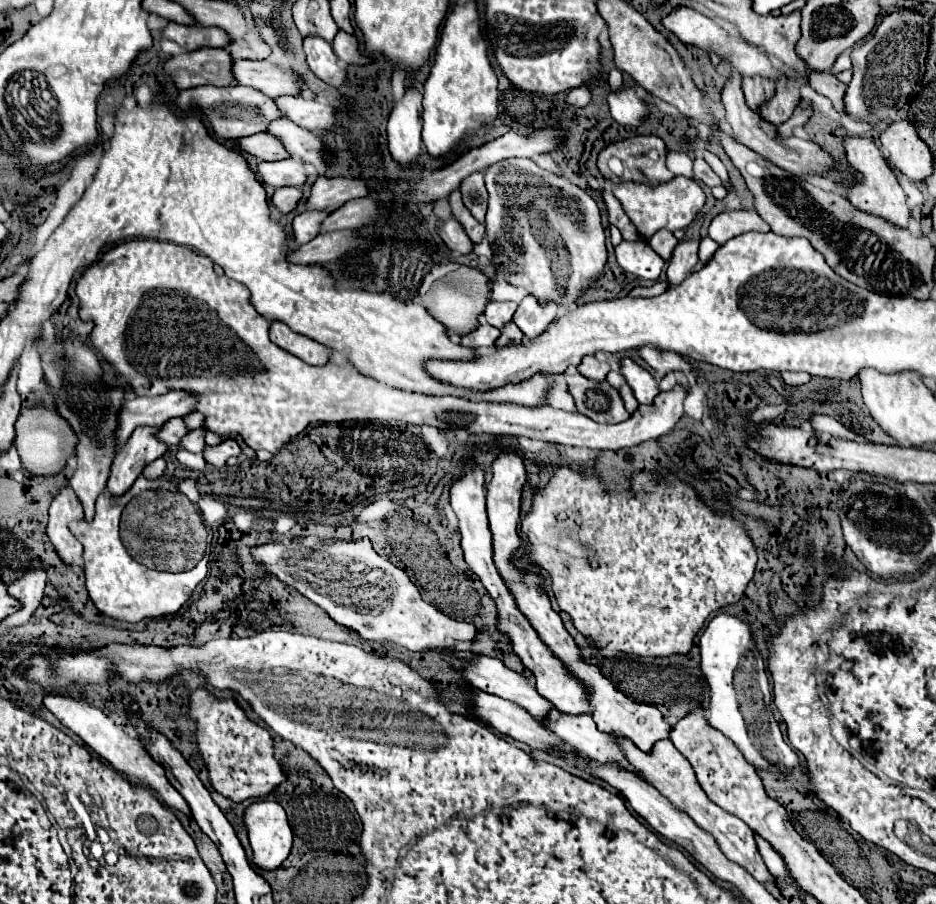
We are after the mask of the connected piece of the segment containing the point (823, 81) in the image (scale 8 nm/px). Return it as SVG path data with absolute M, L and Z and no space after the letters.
M825 71L825 73L819 73L819 75L811 73L809 75L809 85L817 93L825 95L827 99L831 99L831 103L833 103L833 107L835 107L837 113L845 115L845 103L843 103L843 97L845 97L845 91L847 91L845 83L841 83L837 77L833 77L833 75L829 75Z

